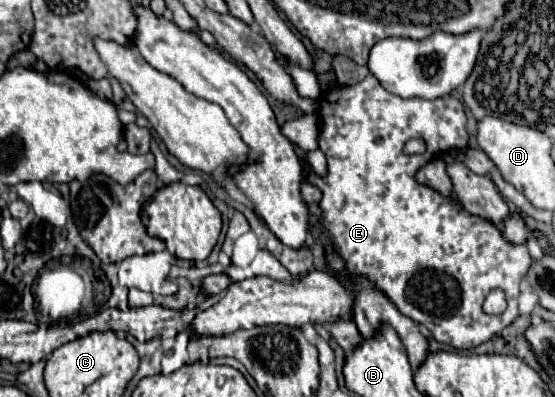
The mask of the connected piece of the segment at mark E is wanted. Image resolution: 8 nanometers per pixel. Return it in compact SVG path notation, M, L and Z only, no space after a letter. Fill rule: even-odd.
M366 75L364 81L360 81L358 85L350 85L350 87L342 87L340 93L324 93L320 99L320 113L322 113L322 135L318 139L320 143L320 149L324 151L326 155L326 163L328 163L328 175L326 177L316 177L314 173L310 175L310 183L316 185L320 191L322 191L322 199L320 199L320 207L322 207L322 219L324 219L324 227L330 231L336 247L338 247L338 253L342 255L342 259L346 261L346 269L358 277L366 277L370 279L370 283L374 283L376 289L380 289L396 307L400 313L404 313L406 317L414 319L416 323L424 325L430 329L432 337L440 343L446 343L446 345L452 345L456 349L472 349L488 339L492 339L496 333L500 333L506 325L510 325L516 317L518 317L518 293L520 293L520 277L530 269L530 255L528 255L528 249L526 245L510 245L502 233L498 231L498 227L482 217L476 217L476 215L470 215L468 211L464 211L464 207L456 201L456 199L448 199L444 195L440 195L438 191L426 187L426 185L420 185L416 183L414 179L414 173L420 165L424 165L426 161L430 161L434 155L442 153L442 151L452 151L452 149L464 149L466 143L468 143L468 133L466 133L466 113L464 113L464 105L460 99L452 97L452 95L444 95L444 97L438 97L438 99L402 99L398 95L392 95L388 93L374 75ZM408 139L424 139L426 143L426 151L422 155L404 155L402 153L402 147ZM492 289L502 289L506 299L508 299L508 307L502 315L486 315L482 311L482 303L486 299L486 295L492 291Z

